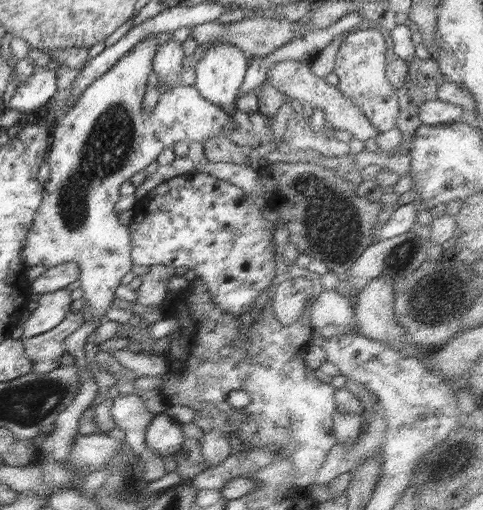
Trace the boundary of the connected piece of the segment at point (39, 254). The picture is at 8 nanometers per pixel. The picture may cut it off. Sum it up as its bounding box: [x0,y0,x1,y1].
[21,36,257,464]

